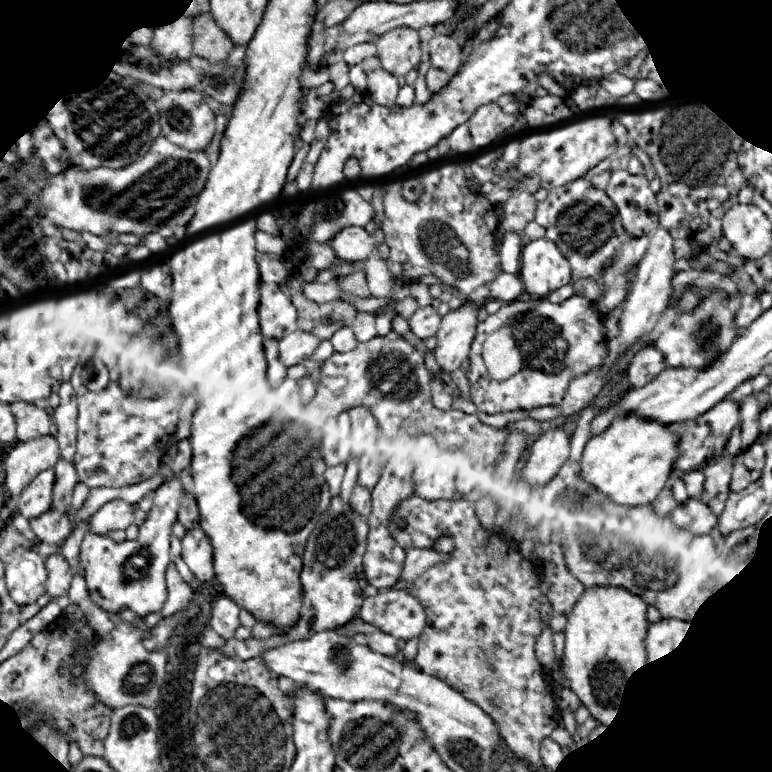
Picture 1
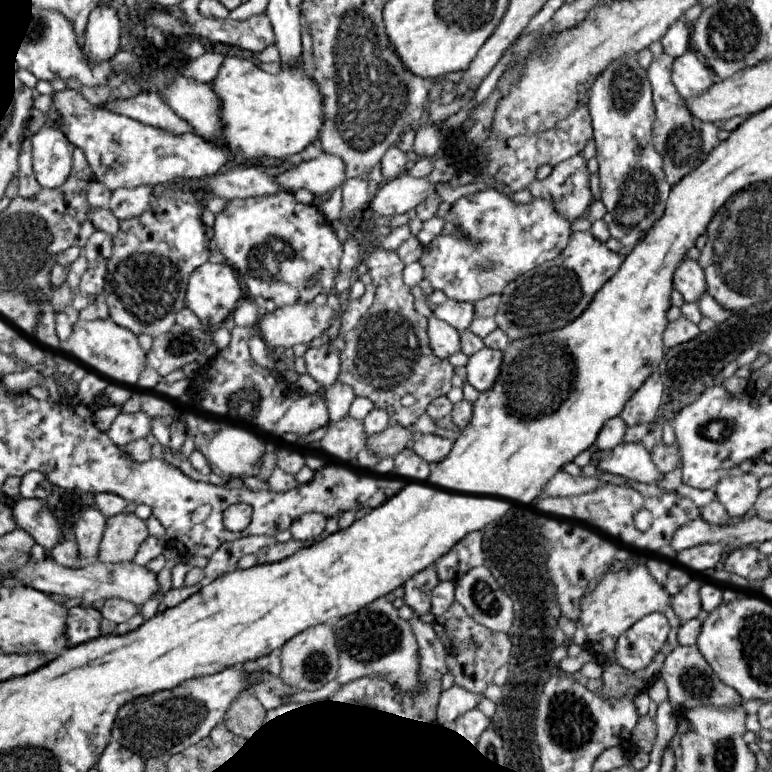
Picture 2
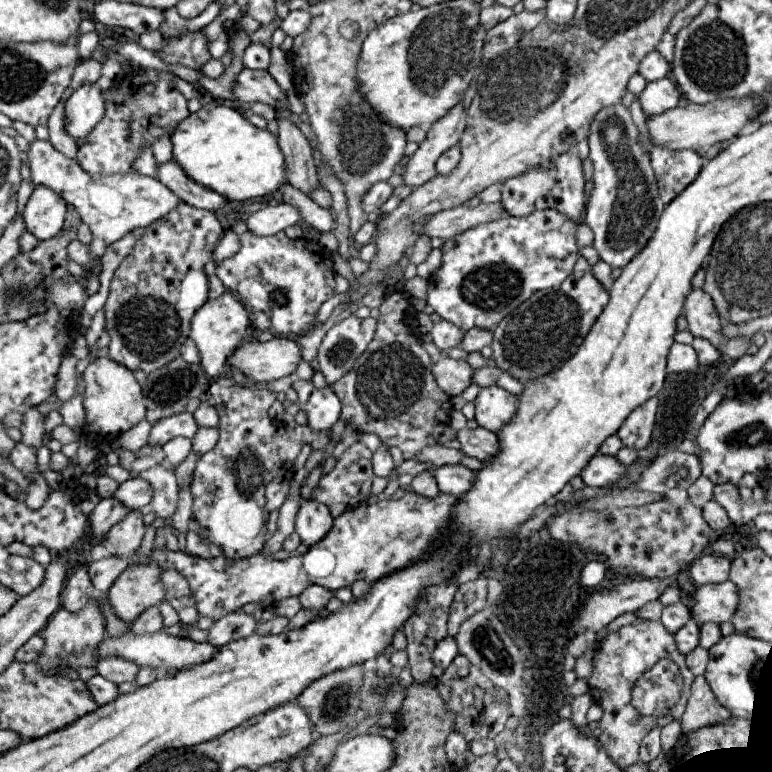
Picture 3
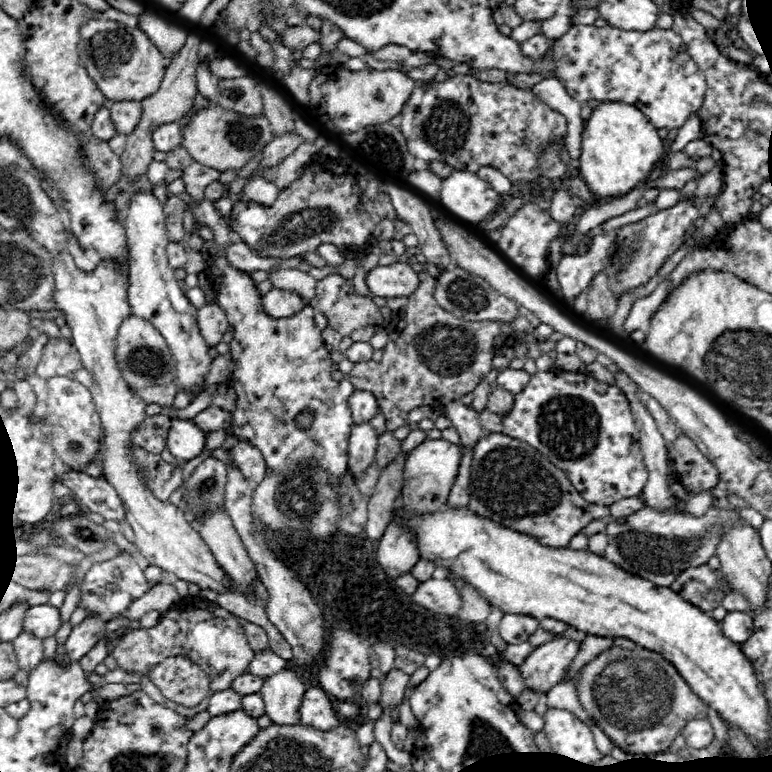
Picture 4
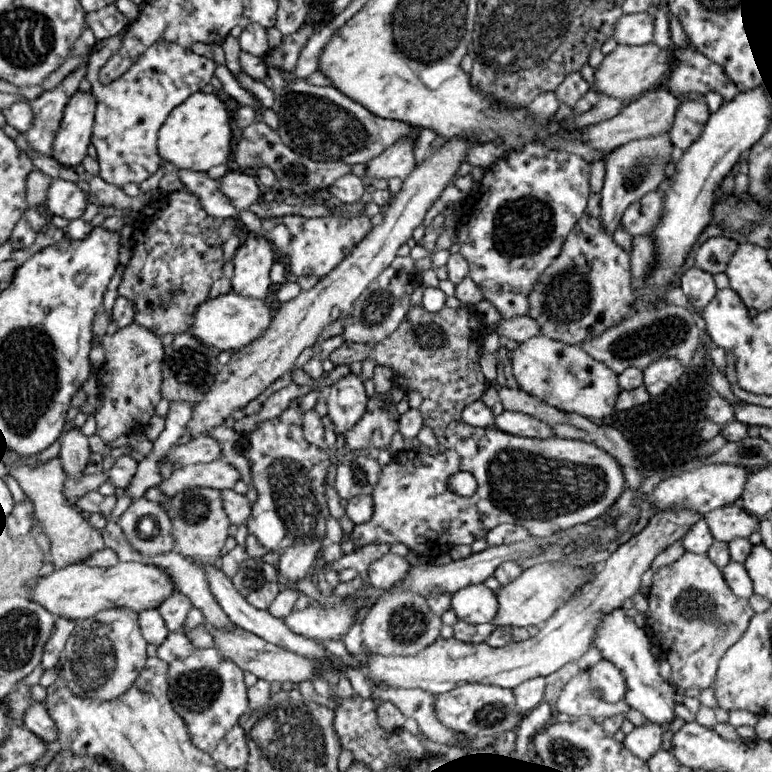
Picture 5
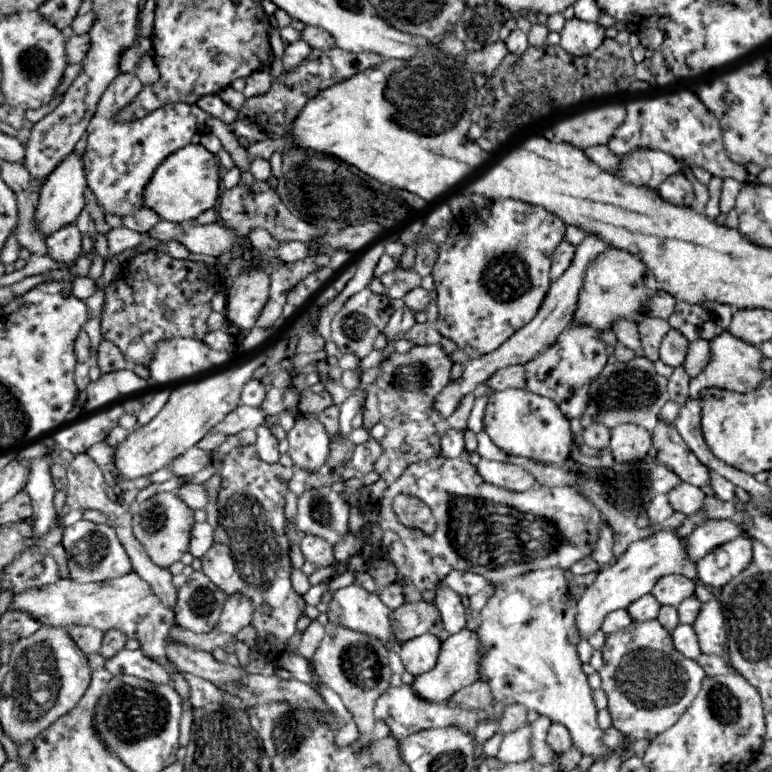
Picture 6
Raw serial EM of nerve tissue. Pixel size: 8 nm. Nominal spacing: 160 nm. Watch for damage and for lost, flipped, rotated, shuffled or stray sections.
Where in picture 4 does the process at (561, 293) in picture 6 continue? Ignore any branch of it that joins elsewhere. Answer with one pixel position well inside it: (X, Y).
(659, 545)

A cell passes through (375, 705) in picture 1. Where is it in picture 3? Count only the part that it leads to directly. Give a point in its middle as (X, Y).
(674, 171)

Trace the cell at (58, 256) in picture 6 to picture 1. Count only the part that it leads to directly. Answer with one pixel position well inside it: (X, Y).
(748, 229)

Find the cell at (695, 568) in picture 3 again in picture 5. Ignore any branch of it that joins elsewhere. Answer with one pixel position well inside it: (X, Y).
(764, 489)

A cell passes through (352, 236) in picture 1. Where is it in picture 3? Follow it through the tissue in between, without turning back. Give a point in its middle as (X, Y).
(313, 521)

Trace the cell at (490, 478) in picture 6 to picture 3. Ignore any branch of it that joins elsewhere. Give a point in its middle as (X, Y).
(452, 480)

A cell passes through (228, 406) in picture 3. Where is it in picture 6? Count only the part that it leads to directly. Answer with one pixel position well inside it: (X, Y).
(249, 552)

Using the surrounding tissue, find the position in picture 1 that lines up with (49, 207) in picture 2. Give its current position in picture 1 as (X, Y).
(704, 200)

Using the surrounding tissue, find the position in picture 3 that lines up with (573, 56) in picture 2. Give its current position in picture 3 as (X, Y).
(557, 85)

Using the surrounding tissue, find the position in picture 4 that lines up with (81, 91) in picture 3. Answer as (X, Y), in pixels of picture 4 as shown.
(667, 12)

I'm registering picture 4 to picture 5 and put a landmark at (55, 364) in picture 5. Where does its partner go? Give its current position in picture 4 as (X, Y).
(364, 12)

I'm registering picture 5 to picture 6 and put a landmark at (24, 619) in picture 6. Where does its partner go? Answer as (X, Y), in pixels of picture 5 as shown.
(78, 609)

